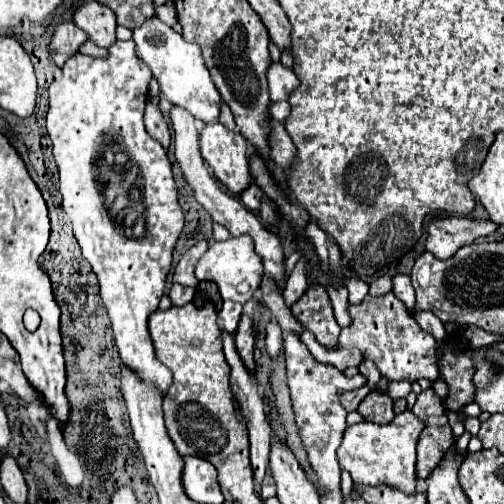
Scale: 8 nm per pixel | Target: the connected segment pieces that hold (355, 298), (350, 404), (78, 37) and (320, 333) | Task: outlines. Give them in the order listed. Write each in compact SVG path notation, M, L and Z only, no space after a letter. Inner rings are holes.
M347 277L345 279L345 285L349 289L349 303L359 303L367 295L367 291L369 291L369 285L363 279Z
M363 385L361 389L353 389L353 391L345 391L341 393L341 405L347 409L347 411L355 411L357 405L363 401L363 397L369 393L369 385Z
M75 23L59 25L53 39L51 39L51 45L49 45L51 59L55 61L57 67L63 67L69 57L79 53L79 47L85 41L89 41L89 37Z
M311 285L301 295L301 299L291 307L291 311L315 335L315 339L323 347L333 349L337 345L337 335L339 335L341 327L335 321L333 307L331 307L325 287Z

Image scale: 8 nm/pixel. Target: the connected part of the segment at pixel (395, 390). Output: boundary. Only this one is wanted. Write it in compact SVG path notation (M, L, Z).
M389 381L387 393L391 399L401 399L411 393L411 383L409 381Z

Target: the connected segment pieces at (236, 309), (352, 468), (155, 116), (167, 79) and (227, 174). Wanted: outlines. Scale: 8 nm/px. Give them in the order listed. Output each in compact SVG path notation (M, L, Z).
M225 301L221 311L219 311L219 319L223 323L223 327L229 331L229 333L235 333L237 329L237 323L239 323L239 317L241 317L241 303L235 303L235 301Z
M411 411L395 415L393 423L377 425L377 423L357 423L347 427L343 435L343 443L337 449L337 459L341 469L349 471L353 483L367 483L367 485L381 485L397 487L407 495L417 493L417 439L423 429L421 419L417 419Z
M149 97L147 99L147 109L145 109L145 127L147 127L147 133L159 141L165 149L169 149L171 145L171 133L169 133L169 127L159 111L159 97Z
M151 17L141 27L137 27L133 31L133 41L137 45L137 55L151 67L153 77L159 81L161 95L165 95L171 103L185 107L197 121L211 123L219 119L223 99L211 81L209 69L205 67L197 43L185 41L179 33L175 33L169 25L161 23L157 17Z
M221 123L205 125L199 145L213 175L233 193L241 193L251 183L247 143L239 131L229 131Z

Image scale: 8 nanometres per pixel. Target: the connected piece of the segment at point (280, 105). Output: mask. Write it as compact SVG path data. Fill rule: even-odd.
M283 100L283 101L274 102L273 104L271 104L271 107L269 107L269 109L270 109L272 118L274 120L278 120L278 117L281 117L281 122L283 123L284 120L289 115L291 107L287 101Z

